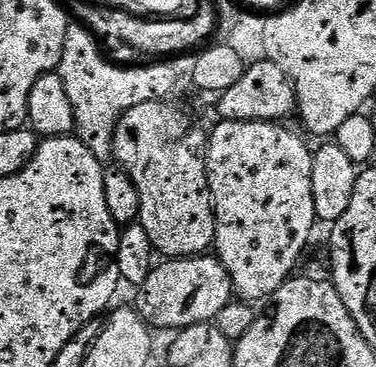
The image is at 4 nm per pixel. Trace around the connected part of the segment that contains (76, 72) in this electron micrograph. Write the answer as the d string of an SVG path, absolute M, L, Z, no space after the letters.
M68 25L65 52L57 73L65 84L69 104L73 104L74 137L80 138L85 148L89 148L89 152L93 152L100 160L107 160L115 149L115 129L121 116L125 116L129 108L137 108L137 104L170 99L179 81L193 72L195 58L179 56L174 60L159 60L151 64L155 66L118 66L99 51L98 45L100 43L94 33L86 26Z

